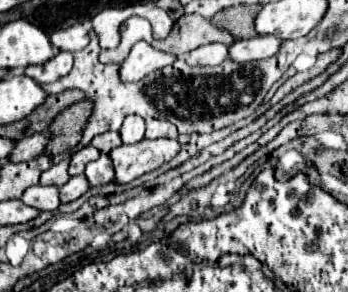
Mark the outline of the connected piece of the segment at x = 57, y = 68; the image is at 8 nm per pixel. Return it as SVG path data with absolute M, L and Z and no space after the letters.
M59 52L55 58L51 58L45 64L29 66L25 70L25 74L29 78L33 78L37 84L49 84L49 82L55 82L61 76L65 76L71 68L73 68L73 54L71 52Z

